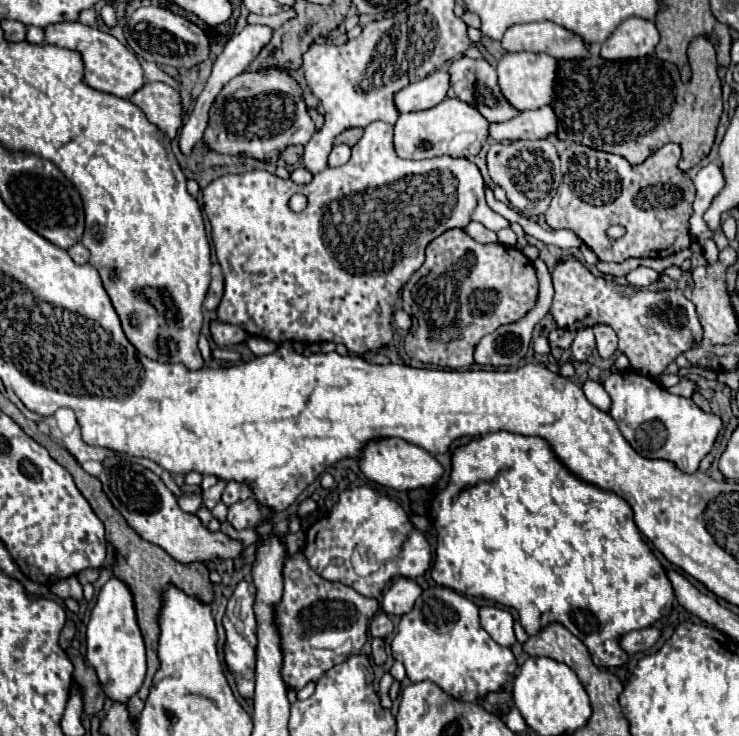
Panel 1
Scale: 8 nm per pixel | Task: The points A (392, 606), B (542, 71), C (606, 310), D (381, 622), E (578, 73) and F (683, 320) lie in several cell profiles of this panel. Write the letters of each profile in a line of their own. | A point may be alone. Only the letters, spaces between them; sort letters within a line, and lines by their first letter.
A
B
C F
D
E

